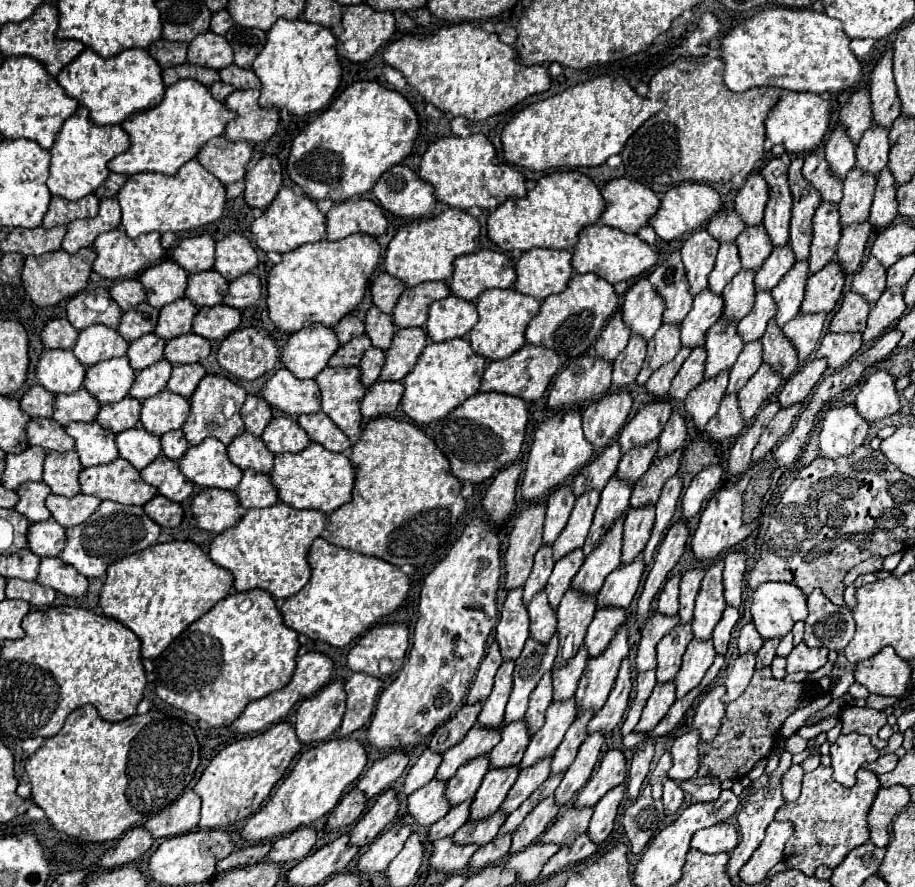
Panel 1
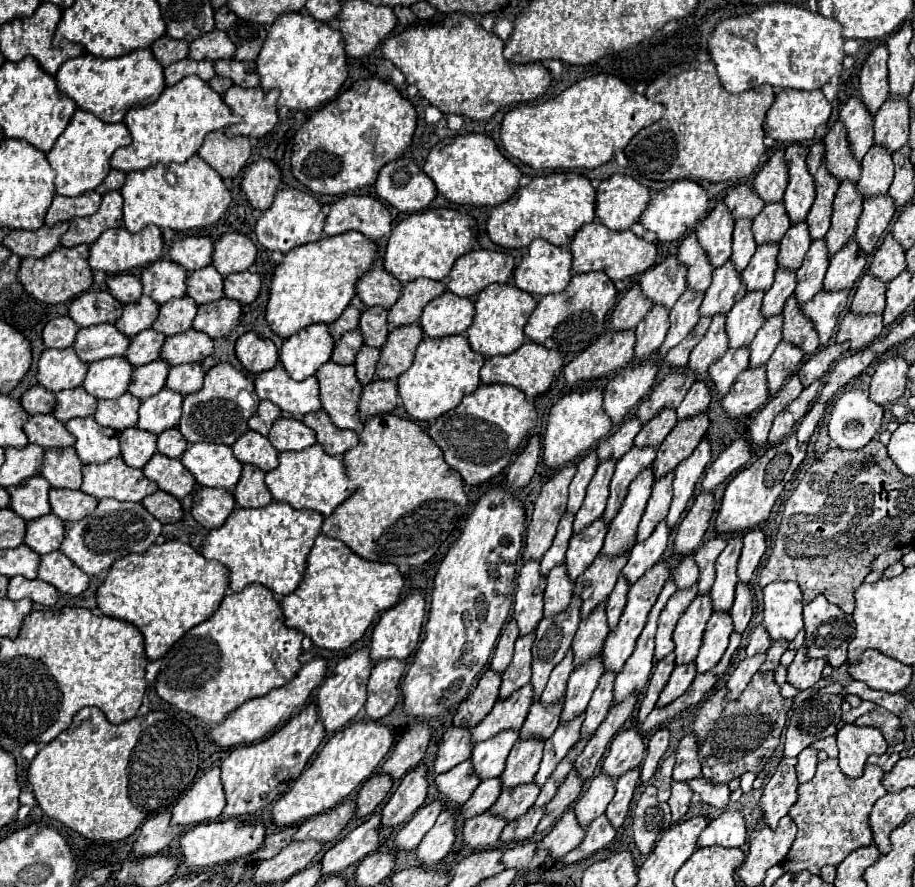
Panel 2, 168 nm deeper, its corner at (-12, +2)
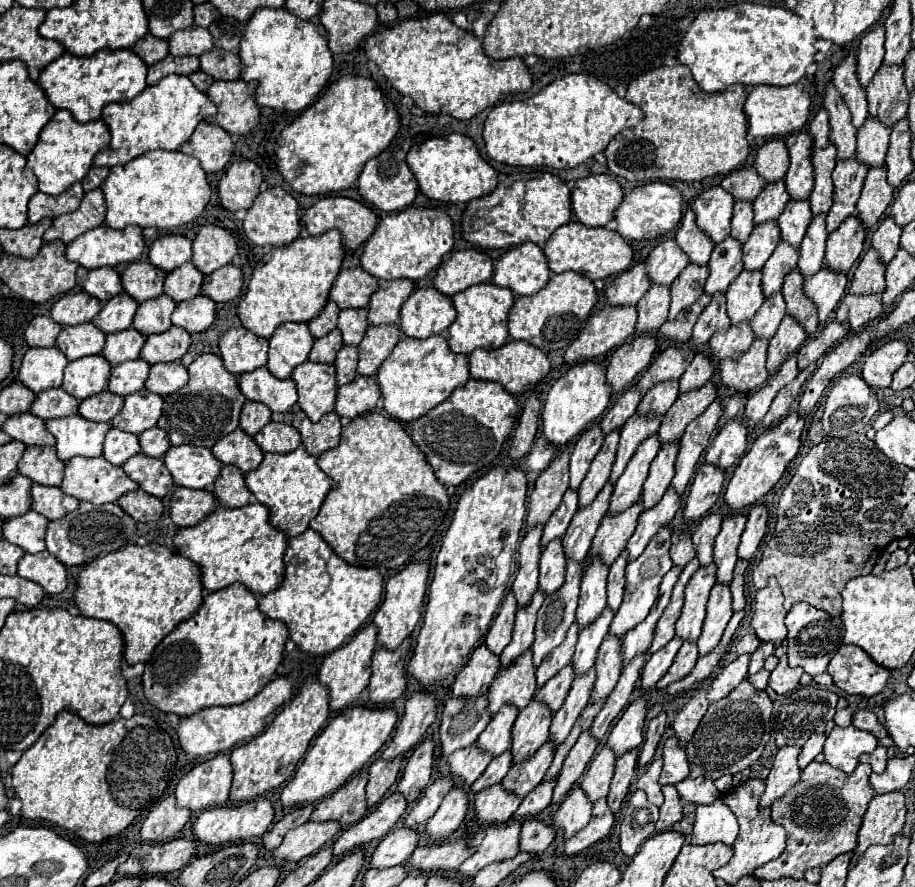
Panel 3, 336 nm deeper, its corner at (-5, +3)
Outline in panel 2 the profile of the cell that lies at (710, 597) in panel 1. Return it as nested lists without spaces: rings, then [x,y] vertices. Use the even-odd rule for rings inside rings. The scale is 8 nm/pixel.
[[[730,537],[726,549],[716,561],[716,581],[710,589],[712,605],[716,613],[728,613],[734,603],[734,589],[738,583],[736,563],[742,551],[742,537]]]

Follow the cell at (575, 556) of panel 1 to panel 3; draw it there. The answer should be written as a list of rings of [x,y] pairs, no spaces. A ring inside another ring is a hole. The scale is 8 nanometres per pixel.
[[[607,482],[589,506],[575,512],[567,532],[563,536],[563,548],[565,548],[567,558],[579,560],[579,562],[585,560],[585,556],[591,548],[593,536],[599,528],[599,522],[601,522],[601,518],[605,516],[607,508],[609,508],[611,492],[613,492],[613,484]]]

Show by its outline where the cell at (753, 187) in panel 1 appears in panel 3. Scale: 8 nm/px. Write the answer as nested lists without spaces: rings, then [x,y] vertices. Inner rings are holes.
[[[771,138],[767,142],[769,144],[763,144],[757,152],[755,168],[767,182],[781,180],[789,168],[789,152],[781,138]]]

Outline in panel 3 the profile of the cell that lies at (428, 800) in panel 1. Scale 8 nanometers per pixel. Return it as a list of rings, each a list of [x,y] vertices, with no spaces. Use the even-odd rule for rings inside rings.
[[[469,744],[467,748],[459,748],[449,756],[451,776],[465,786],[471,786],[489,766],[491,754],[481,750],[477,744]]]

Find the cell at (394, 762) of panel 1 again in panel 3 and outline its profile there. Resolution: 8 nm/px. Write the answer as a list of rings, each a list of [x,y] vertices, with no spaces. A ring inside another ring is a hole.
[[[415,692],[407,704],[405,714],[399,720],[395,734],[387,748],[383,750],[381,758],[391,760],[397,756],[403,756],[409,748],[419,744],[427,732],[427,728],[433,724],[437,716],[437,696],[435,692]]]

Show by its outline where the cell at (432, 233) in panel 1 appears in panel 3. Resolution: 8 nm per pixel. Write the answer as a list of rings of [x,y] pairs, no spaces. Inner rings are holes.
[[[409,206],[403,212],[389,214],[377,224],[375,232],[365,242],[361,266],[379,280],[397,280],[397,278],[419,280],[425,278],[431,270],[435,270],[443,262],[443,256],[449,254],[451,250],[453,250],[451,218],[437,208]]]

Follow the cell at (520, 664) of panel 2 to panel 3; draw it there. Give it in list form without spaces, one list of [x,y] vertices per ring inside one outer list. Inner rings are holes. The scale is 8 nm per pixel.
[[[537,588],[537,592],[533,594],[531,602],[523,608],[519,608],[517,612],[517,620],[515,620],[515,628],[513,628],[513,638],[507,644],[507,648],[501,652],[501,668],[507,668],[507,664],[511,664],[517,656],[521,656],[527,648],[531,648],[533,644],[533,630],[535,630],[535,614],[543,604],[545,594]]]

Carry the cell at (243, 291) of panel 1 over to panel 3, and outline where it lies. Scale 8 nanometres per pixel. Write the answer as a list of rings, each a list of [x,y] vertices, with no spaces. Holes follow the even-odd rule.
[[[227,264],[203,278],[201,292],[215,302],[229,302],[239,296],[241,286],[243,286],[241,270],[233,264]]]

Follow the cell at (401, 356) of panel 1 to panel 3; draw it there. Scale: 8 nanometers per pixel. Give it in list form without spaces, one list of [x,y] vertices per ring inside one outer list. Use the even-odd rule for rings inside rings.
[[[395,324],[369,326],[361,344],[357,346],[359,350],[357,372],[361,376],[373,376],[379,370],[379,364],[391,354],[391,348],[395,348],[399,338],[401,334]]]

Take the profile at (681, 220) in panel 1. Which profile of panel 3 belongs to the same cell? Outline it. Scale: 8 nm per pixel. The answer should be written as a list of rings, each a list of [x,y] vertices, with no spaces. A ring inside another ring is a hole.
[[[649,182],[649,184],[633,188],[629,194],[623,196],[623,202],[615,208],[617,232],[627,242],[633,242],[633,240],[639,242],[639,240],[651,240],[651,238],[665,236],[673,228],[677,228],[681,216],[683,216],[683,198],[677,188],[665,182]]]

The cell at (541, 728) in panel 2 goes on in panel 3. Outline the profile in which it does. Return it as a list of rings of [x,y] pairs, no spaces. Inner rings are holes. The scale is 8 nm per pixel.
[[[567,664],[563,670],[559,670],[543,688],[537,690],[537,698],[541,702],[545,702],[551,712],[557,712],[571,688],[571,682],[575,678],[575,670],[573,670],[573,664]]]

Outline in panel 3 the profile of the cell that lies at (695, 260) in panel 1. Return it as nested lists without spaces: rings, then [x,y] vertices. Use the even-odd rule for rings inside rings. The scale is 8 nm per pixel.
[[[721,186],[709,188],[697,196],[693,210],[697,214],[697,226],[719,244],[731,234],[731,216],[733,216],[735,198]]]

